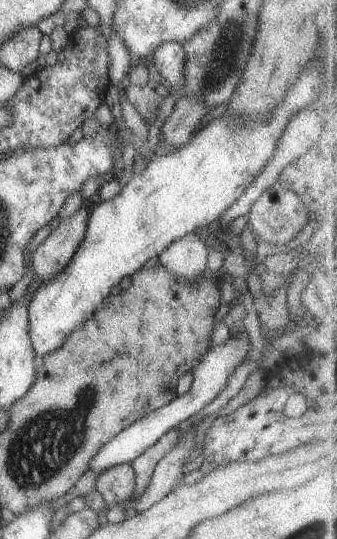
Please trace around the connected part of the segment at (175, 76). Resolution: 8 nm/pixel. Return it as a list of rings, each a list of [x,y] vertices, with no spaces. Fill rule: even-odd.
[[[162,43],[153,56],[154,64],[165,83],[171,88],[180,89],[185,83],[185,48],[180,43]]]

